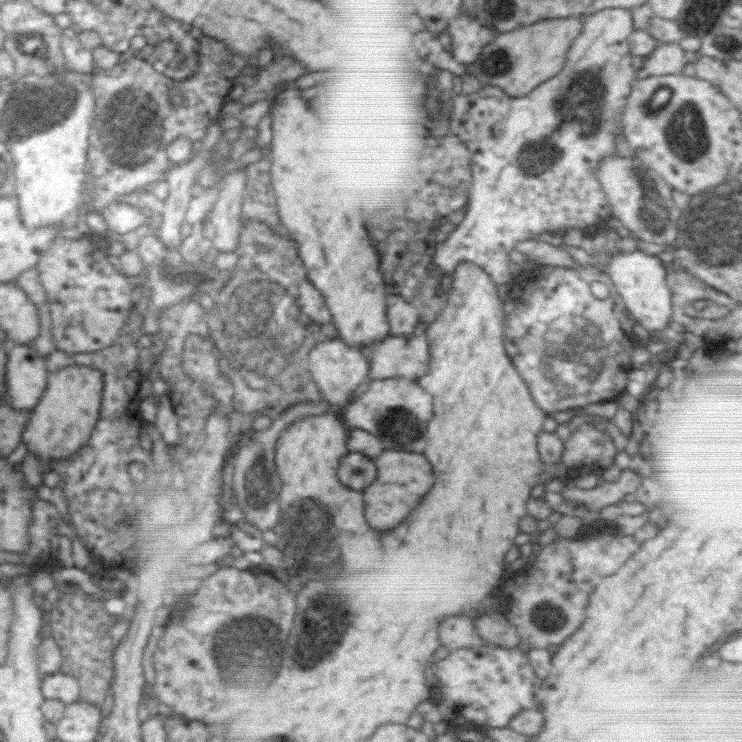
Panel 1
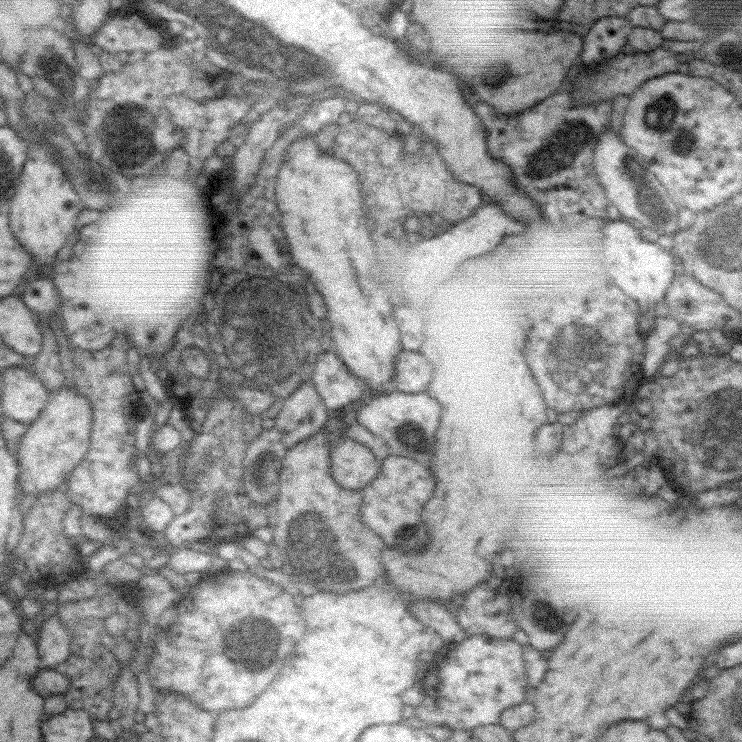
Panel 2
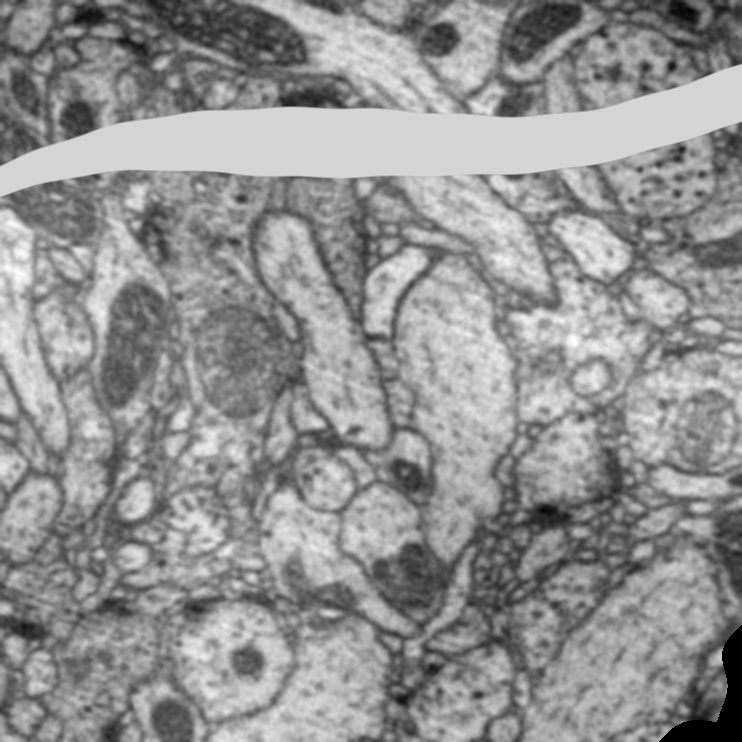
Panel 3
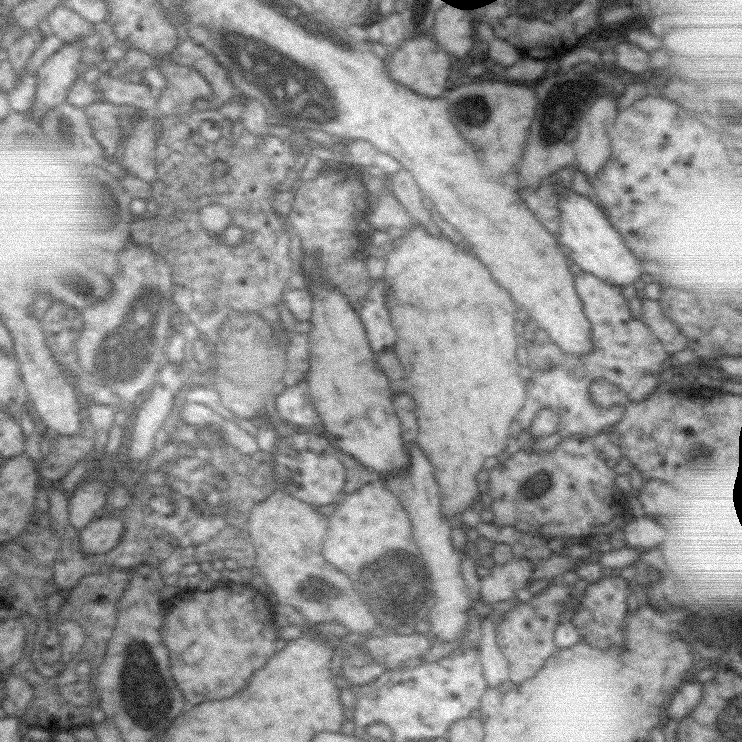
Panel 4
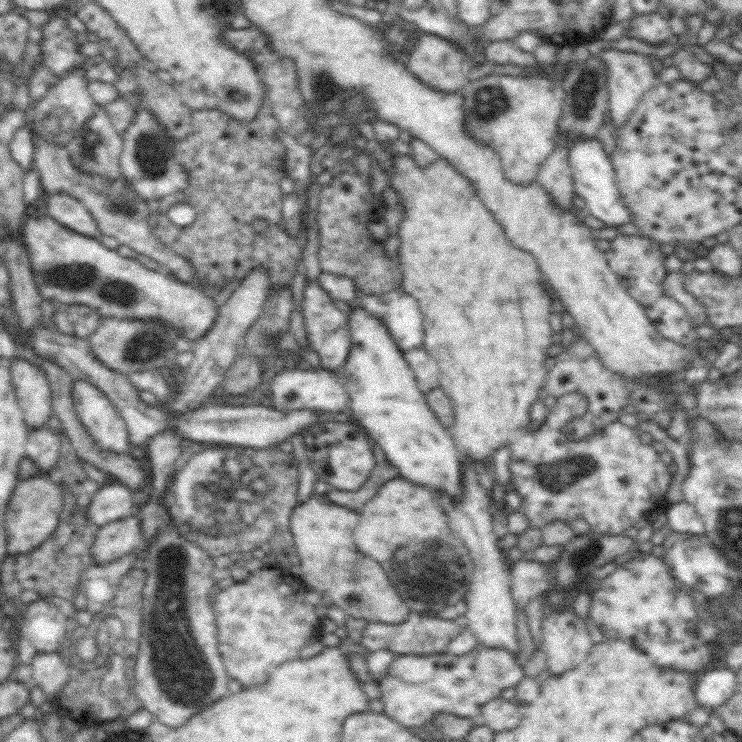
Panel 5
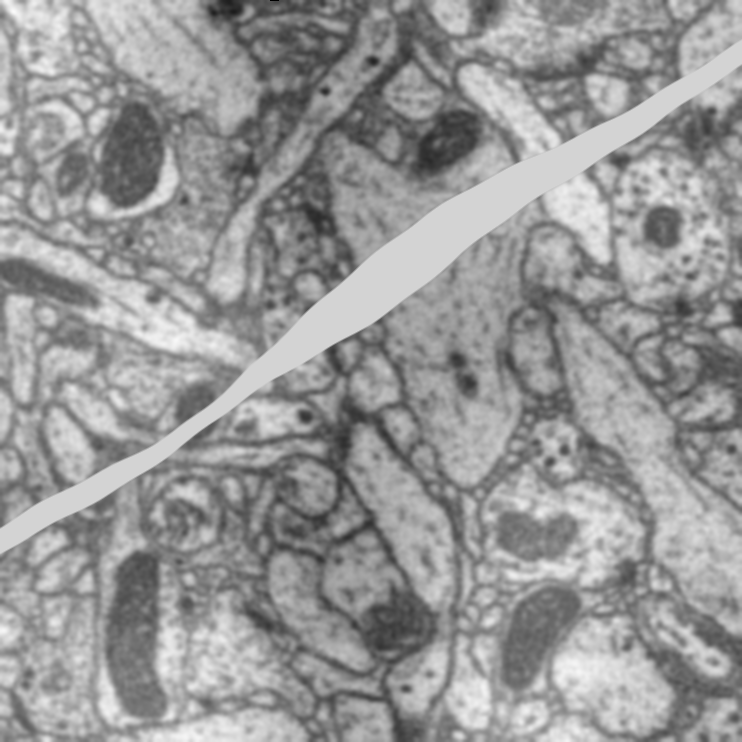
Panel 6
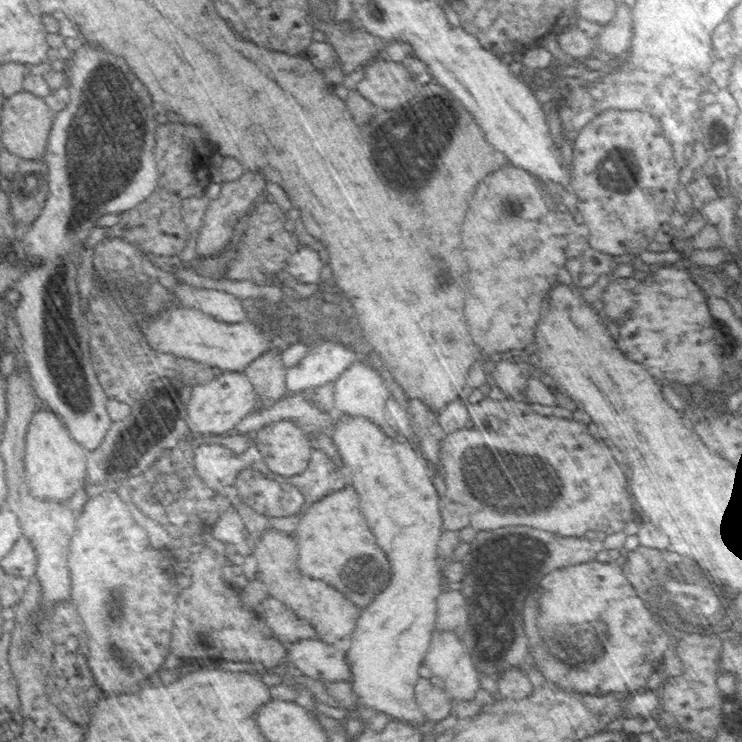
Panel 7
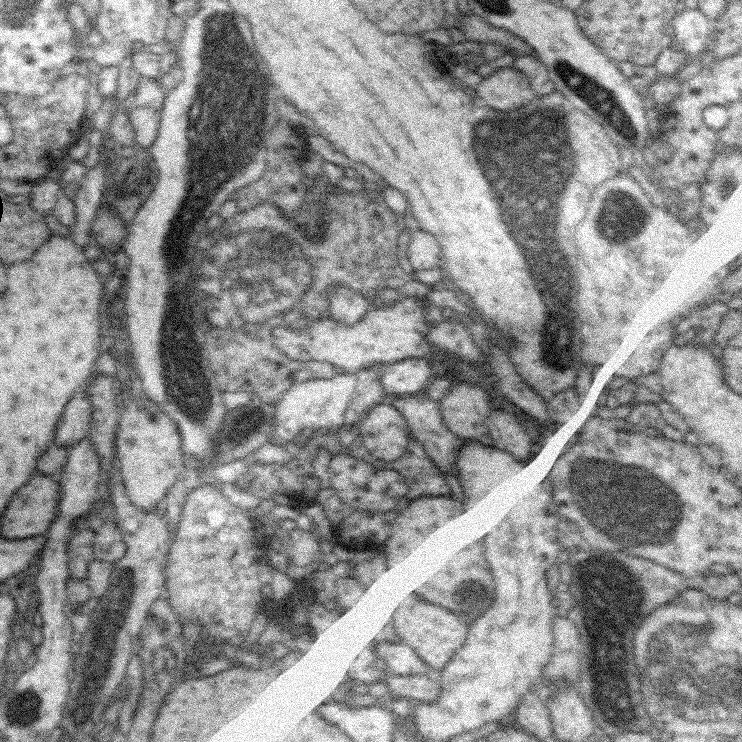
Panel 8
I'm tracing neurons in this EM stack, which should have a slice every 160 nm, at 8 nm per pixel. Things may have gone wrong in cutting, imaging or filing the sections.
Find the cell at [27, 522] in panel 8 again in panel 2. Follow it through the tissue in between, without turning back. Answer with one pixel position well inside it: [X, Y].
[57, 442]

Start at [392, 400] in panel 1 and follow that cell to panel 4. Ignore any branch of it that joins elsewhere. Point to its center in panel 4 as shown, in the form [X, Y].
[419, 493]

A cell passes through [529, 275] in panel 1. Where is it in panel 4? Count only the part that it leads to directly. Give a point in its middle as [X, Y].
[630, 356]

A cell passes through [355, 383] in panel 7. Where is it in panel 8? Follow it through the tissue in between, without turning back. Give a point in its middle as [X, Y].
[465, 411]

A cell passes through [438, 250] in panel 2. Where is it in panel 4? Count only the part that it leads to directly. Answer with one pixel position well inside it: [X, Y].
[374, 316]

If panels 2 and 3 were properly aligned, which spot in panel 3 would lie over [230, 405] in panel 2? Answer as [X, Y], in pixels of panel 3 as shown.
[205, 439]

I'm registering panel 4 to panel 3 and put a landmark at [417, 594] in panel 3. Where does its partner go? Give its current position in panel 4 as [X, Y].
[398, 591]

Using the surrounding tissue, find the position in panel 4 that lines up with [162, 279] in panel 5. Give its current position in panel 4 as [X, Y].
[136, 289]

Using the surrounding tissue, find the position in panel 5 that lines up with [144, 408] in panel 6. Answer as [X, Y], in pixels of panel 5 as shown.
[183, 402]

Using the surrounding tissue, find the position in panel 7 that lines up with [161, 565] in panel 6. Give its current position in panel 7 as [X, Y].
[138, 532]

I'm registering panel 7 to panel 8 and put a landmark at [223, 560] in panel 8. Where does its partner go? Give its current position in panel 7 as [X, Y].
[133, 580]

